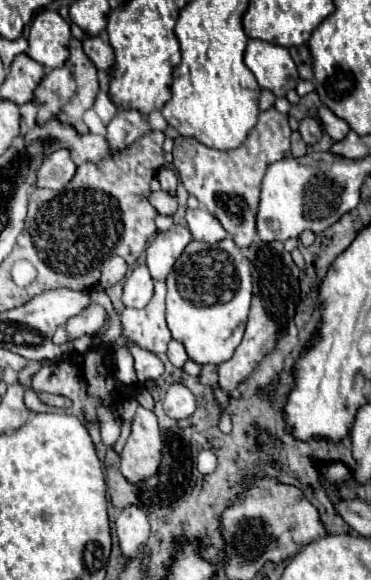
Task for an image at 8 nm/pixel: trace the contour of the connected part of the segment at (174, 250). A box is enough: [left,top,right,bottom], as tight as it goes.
[147,224,191,280]

